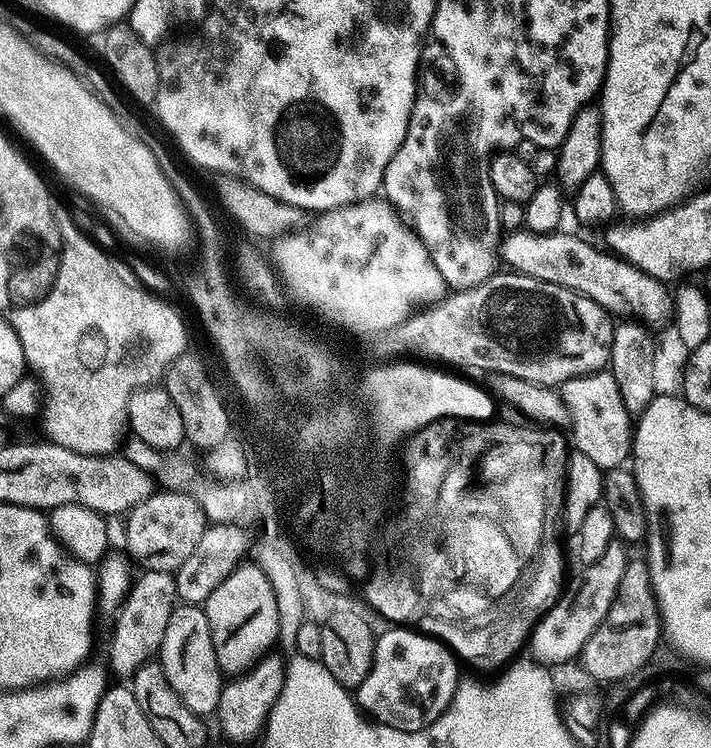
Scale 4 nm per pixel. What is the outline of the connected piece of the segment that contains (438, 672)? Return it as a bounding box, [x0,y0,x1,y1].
[354,629,460,732]

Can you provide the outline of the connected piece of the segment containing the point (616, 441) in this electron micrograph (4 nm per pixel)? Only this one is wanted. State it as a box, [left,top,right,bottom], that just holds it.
[558,370,634,470]

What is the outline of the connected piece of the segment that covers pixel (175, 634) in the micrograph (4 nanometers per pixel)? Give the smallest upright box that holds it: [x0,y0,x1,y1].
[158,606,222,717]

